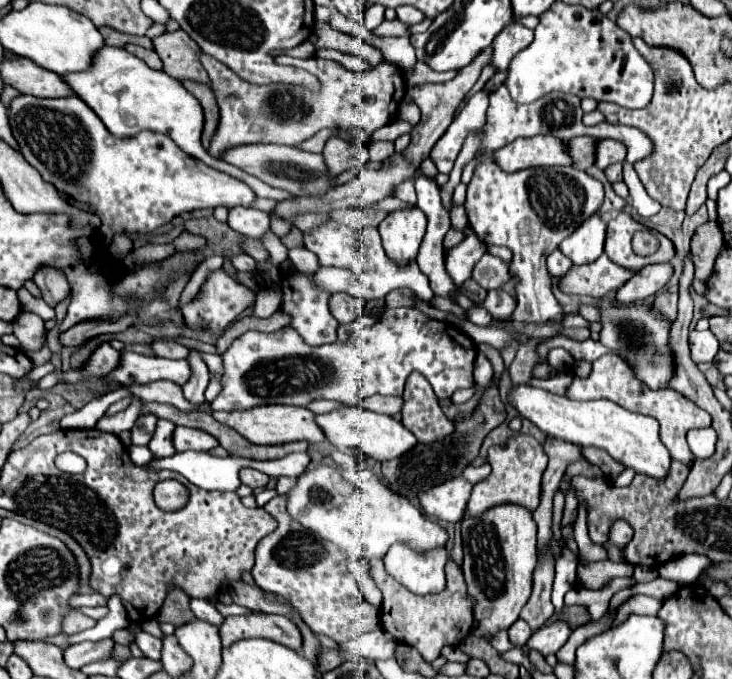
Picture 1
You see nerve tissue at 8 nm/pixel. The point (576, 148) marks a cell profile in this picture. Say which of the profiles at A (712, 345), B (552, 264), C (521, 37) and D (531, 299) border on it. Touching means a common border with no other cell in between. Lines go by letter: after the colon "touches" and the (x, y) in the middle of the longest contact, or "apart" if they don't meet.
A: apart
B: apart
C: apart
D: touches (577, 168)

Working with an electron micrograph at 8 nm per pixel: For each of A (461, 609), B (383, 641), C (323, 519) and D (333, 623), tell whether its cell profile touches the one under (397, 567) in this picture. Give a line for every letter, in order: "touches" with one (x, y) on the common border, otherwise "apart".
A: touches (410, 590)
B: apart
C: touches (411, 549)
D: apart

